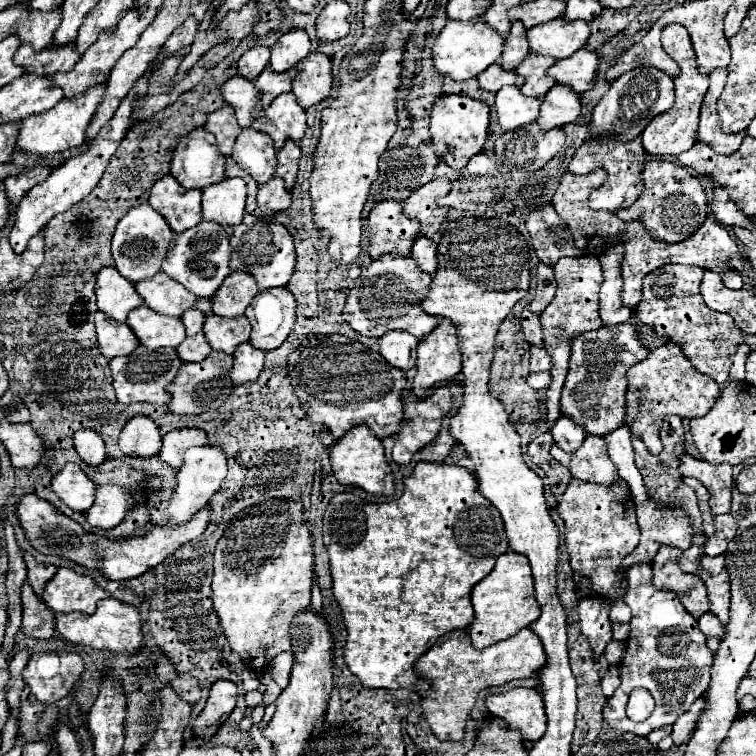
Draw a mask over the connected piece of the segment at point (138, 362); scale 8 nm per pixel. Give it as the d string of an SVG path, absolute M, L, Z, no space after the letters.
M138 346L130 356L120 356L110 360L112 370L112 386L116 392L118 402L132 404L132 402L148 402L148 404L168 404L170 394L164 390L166 384L172 382L178 368L182 366L182 360L178 358L176 350L162 348L158 352L152 352L144 346Z

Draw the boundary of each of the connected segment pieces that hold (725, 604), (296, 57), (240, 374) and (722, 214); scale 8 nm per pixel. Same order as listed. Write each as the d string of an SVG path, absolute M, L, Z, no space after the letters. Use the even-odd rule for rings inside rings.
M680 558L680 566L686 572L696 572L708 586L708 598L710 598L710 612L718 616L722 624L728 622L728 608L730 608L730 576L728 572L720 572L718 576L710 576L704 568L698 568L694 562L688 558Z
M290 30L282 34L278 42L272 46L270 68L274 72L286 72L308 54L310 54L310 38L306 30Z
M240 344L234 352L234 366L228 372L234 386L254 382L260 376L264 364L264 352L256 350L252 344Z
M706 178L710 184L712 184L712 192L714 192L714 198L710 202L712 206L712 212L714 212L714 218L726 226L742 226L742 228L750 228L752 230L752 220L748 220L748 216L744 212L740 212L740 208L730 200L728 196L728 190L720 188L720 186L714 186L712 178Z

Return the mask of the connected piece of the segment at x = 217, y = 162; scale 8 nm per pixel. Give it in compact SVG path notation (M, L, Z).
M196 128L188 136L184 136L174 154L172 154L172 170L170 174L178 180L178 184L186 190L204 190L208 184L218 184L224 180L224 156L216 148L216 138L206 130L206 128Z

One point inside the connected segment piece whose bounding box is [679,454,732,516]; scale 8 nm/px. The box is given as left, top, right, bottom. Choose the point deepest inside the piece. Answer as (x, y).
(717, 478)

